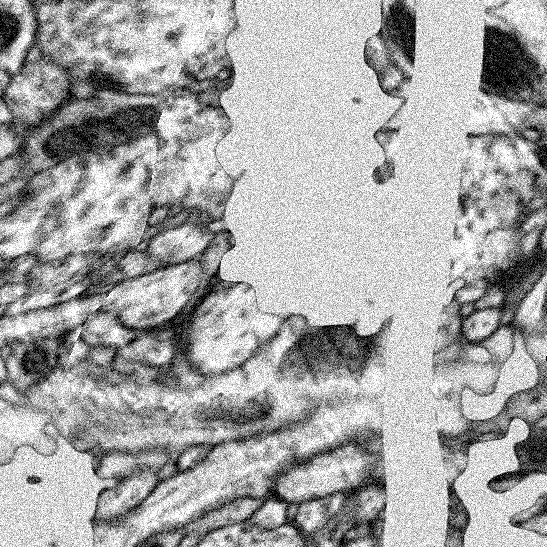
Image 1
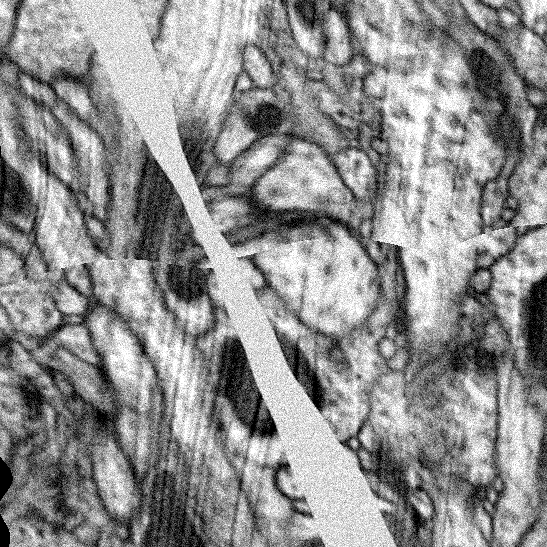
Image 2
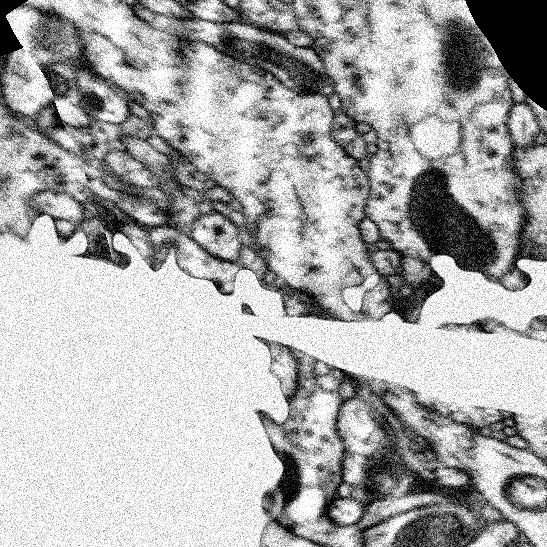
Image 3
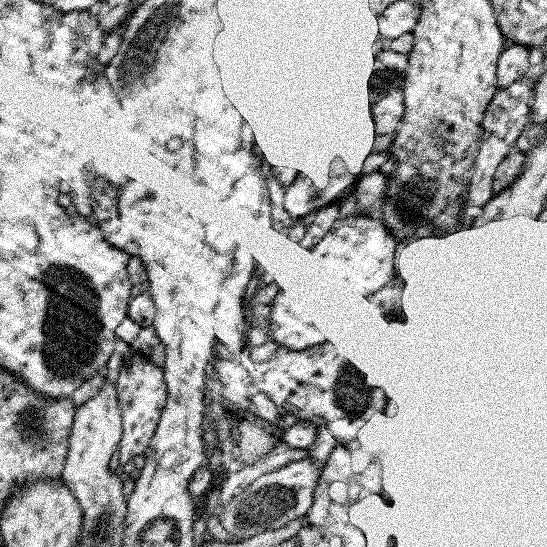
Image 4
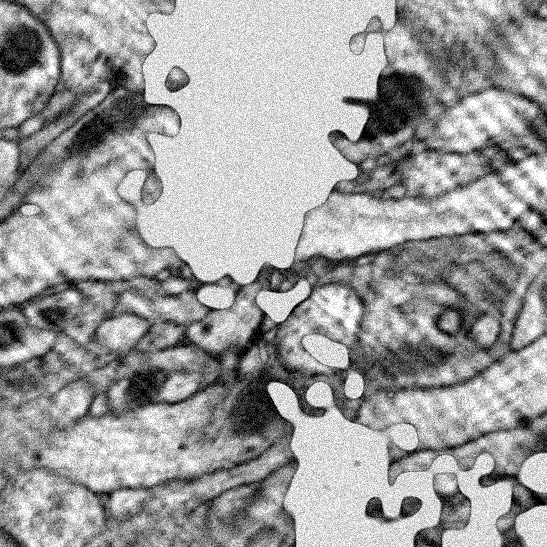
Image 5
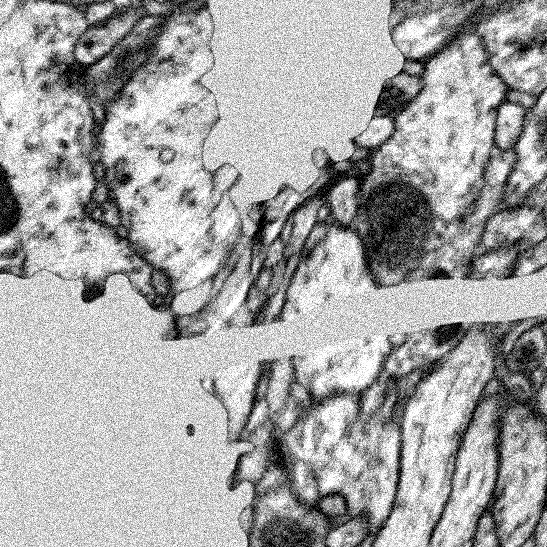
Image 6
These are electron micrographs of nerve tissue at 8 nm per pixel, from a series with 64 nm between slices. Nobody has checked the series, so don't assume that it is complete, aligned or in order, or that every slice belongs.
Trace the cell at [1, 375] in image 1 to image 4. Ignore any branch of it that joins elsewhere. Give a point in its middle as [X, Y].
[398, 18]

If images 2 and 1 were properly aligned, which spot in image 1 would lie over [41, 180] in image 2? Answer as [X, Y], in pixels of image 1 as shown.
[146, 518]

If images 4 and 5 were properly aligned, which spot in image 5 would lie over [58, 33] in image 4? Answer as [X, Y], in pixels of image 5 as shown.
[80, 47]

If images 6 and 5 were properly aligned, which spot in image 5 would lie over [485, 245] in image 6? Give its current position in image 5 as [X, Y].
[261, 484]

